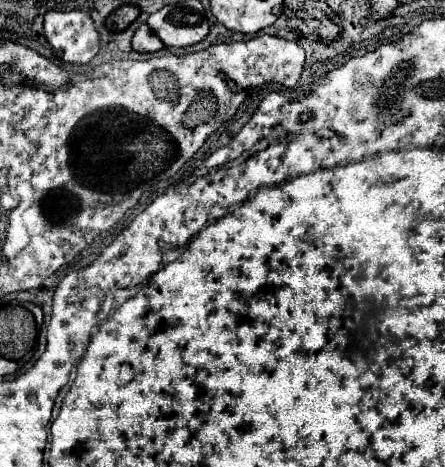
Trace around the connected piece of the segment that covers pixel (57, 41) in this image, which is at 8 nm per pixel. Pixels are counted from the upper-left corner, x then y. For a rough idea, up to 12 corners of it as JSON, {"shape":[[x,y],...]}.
{"shape":[[50,11],[44,35],[52,53],[86,65],[100,49],[84,11]]}

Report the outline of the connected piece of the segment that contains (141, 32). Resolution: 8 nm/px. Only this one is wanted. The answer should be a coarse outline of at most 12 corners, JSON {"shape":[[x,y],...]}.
{"shape":[[146,23],[132,37],[138,53],[156,53],[164,47]]}

